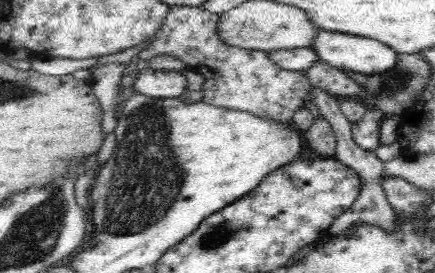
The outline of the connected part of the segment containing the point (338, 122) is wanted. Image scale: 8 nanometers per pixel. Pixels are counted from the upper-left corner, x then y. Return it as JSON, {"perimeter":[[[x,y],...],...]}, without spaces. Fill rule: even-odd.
{"perimeter":[[[314,88],[310,94],[311,98],[313,98],[313,103],[317,105],[317,108],[319,108],[324,119],[333,129],[336,140],[335,158],[343,163],[343,165],[355,171],[359,177],[359,194],[357,200],[355,200],[343,214],[340,214],[335,218],[328,228],[327,233],[332,236],[339,235],[349,228],[351,224],[359,222],[381,227],[385,233],[394,233],[395,231],[398,231],[398,226],[396,226],[397,215],[395,214],[393,207],[389,204],[389,201],[387,201],[387,197],[385,196],[383,187],[381,187],[380,183],[382,175],[385,174],[383,171],[383,161],[377,158],[375,151],[361,148],[355,144],[353,137],[351,137],[352,123],[343,117],[343,113],[341,113],[341,109],[339,109],[340,99],[333,97],[328,92],[319,88]]]}

